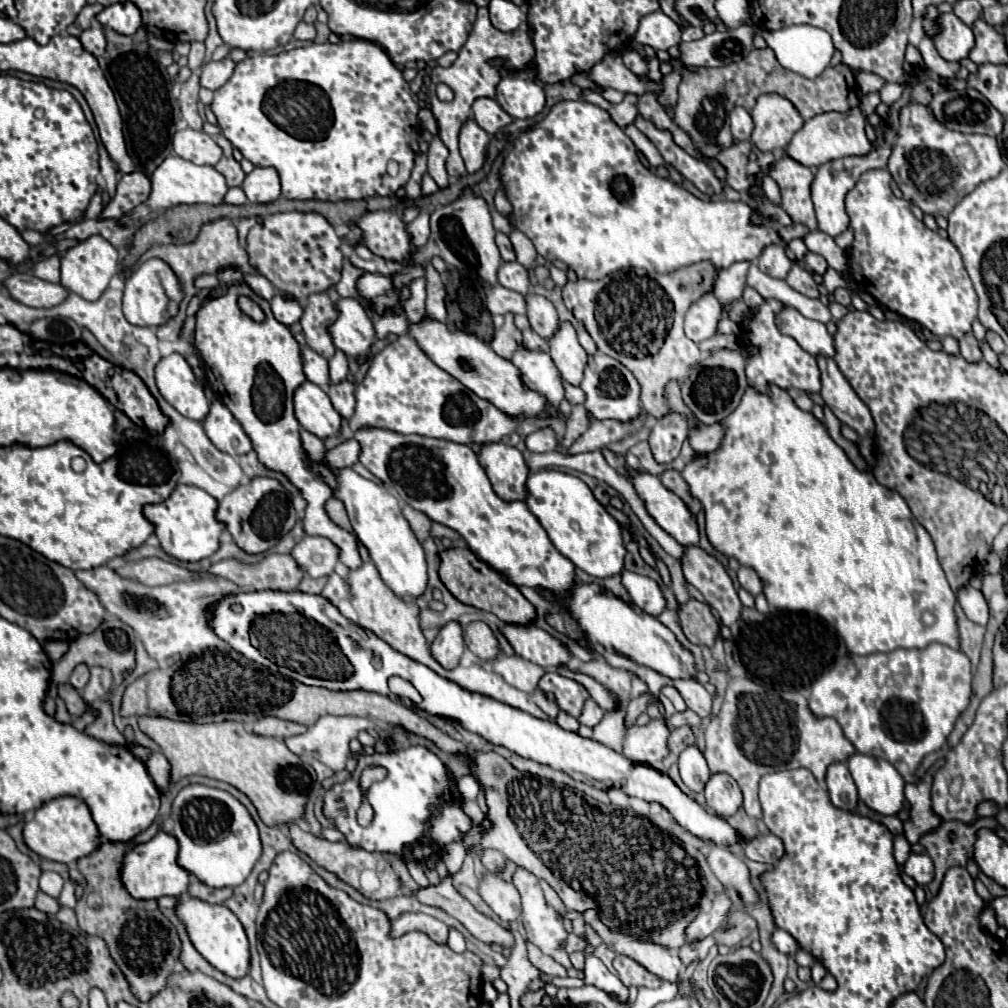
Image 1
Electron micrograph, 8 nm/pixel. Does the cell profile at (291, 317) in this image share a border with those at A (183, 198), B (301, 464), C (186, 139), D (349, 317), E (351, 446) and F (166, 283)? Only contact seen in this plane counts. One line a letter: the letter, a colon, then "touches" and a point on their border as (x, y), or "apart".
A: apart
B: touches (276, 318)
C: apart
D: apart
E: apart
F: apart

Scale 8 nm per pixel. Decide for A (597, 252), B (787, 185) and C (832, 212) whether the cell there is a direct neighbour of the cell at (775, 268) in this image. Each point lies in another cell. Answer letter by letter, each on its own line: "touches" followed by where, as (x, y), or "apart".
A: touches (766, 246)
B: apart
C: apart

